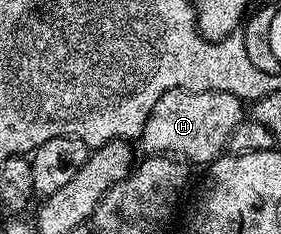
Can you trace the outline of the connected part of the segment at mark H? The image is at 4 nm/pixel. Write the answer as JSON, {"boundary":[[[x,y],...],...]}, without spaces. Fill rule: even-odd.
{"boundary":[[[171,89],[158,99],[144,124],[141,135],[144,153],[170,154],[182,158],[188,165],[209,166],[224,155],[229,134],[245,118],[244,101],[228,92],[191,93]]]}

